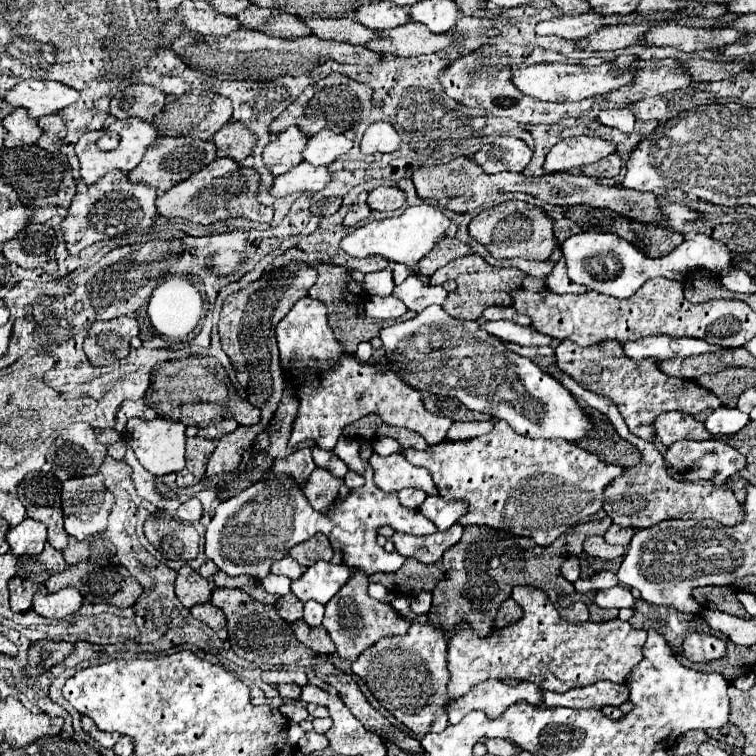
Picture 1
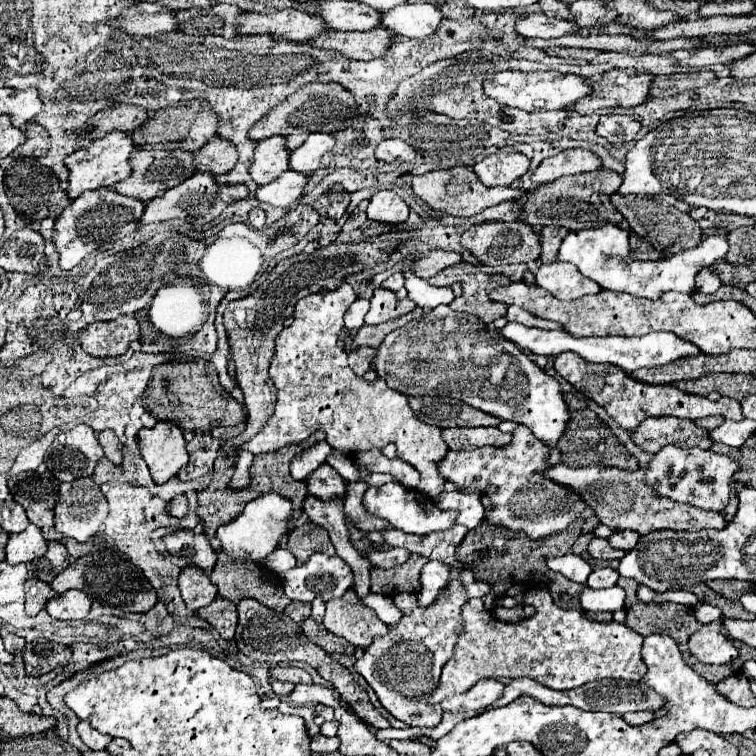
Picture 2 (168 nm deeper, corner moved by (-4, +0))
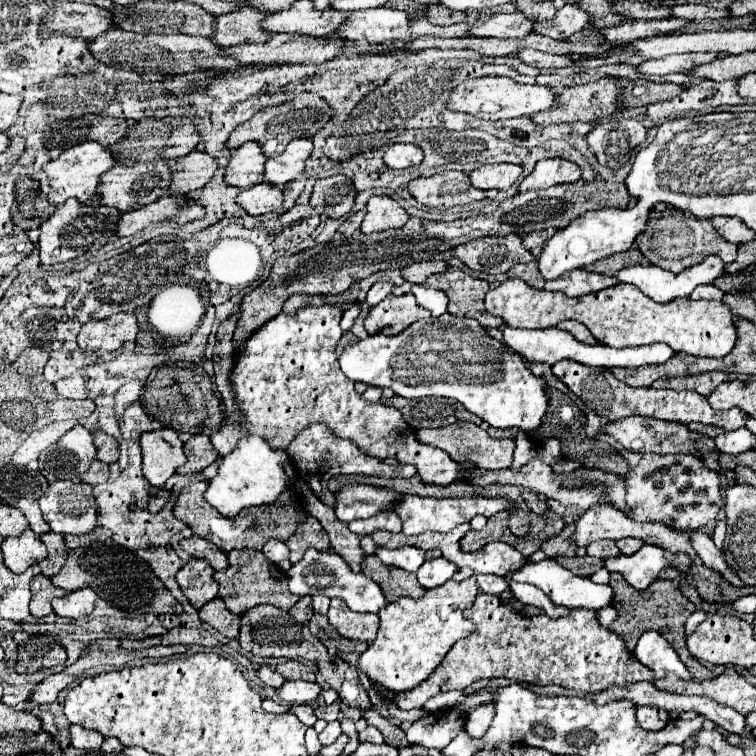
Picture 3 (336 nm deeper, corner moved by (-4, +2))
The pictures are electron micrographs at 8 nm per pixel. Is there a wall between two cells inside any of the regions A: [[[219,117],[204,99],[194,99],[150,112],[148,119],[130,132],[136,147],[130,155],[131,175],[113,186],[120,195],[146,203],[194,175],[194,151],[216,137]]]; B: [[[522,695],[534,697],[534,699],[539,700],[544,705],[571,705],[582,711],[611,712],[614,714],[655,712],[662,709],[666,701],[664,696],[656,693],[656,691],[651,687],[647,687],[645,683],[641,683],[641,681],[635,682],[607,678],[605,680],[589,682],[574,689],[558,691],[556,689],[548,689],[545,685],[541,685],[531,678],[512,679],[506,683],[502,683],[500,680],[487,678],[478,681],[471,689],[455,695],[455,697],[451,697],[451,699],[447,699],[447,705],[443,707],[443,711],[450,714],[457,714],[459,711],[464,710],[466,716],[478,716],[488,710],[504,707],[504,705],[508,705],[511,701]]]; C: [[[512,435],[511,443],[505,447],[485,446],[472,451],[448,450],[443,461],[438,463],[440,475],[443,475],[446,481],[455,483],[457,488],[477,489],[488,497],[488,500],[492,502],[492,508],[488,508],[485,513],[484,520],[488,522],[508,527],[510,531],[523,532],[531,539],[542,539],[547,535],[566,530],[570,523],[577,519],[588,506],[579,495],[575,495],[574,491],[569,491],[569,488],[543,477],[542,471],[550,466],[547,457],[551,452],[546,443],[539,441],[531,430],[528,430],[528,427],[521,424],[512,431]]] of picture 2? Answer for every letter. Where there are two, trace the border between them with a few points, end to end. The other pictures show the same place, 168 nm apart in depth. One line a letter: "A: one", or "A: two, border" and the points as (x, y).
A: two, border (136, 150), (139, 148), (182, 149), (189, 150), (192, 153)
B: two, border (505, 683), (499, 696), (489, 705), (478, 709), (474, 715)
C: one

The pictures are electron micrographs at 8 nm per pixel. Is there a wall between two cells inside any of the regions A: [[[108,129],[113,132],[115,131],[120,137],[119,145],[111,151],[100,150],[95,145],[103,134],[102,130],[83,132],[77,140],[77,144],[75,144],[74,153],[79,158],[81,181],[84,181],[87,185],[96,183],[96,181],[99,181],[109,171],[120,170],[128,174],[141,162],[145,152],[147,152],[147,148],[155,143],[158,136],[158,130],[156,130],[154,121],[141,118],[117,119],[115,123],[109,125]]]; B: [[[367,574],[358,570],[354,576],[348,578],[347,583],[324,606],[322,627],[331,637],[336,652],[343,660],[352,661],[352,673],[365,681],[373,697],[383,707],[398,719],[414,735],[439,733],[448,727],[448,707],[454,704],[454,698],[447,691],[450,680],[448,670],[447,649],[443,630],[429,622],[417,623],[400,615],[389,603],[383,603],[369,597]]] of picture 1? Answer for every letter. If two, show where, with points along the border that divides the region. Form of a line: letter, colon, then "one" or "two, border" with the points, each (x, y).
A: one
B: two, border (412, 621), (409, 628), (403, 634), (381, 637), (353, 662)

